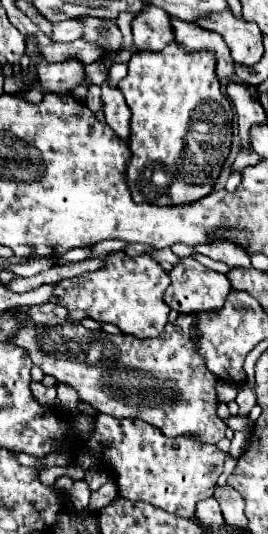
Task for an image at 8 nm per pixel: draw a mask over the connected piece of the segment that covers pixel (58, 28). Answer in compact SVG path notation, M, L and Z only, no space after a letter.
M66 20L58 22L52 28L52 40L54 42L72 42L82 38L84 34L84 22L82 20Z

